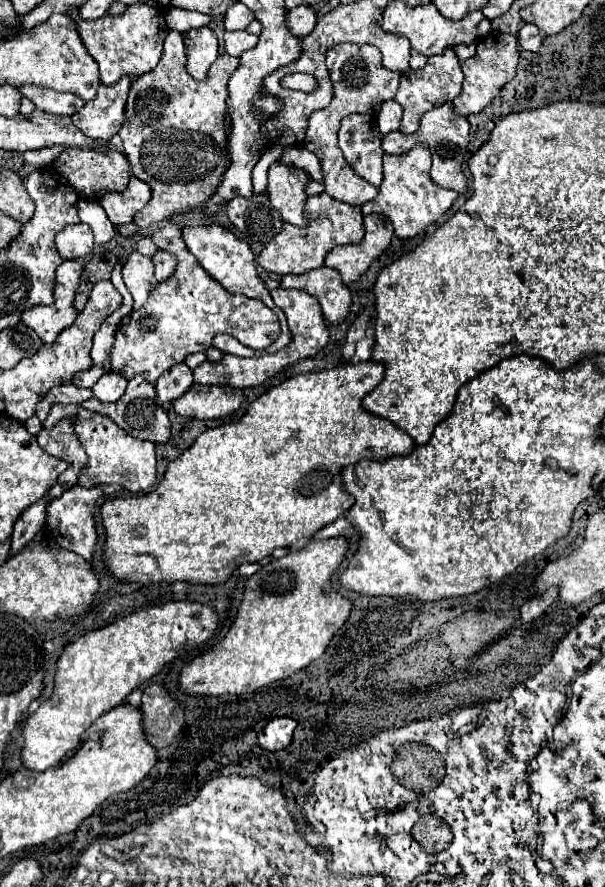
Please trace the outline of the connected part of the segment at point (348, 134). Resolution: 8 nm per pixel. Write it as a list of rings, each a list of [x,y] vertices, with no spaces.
[[[350,114],[344,118],[338,130],[340,148],[346,162],[356,174],[368,180],[372,186],[380,188],[382,184],[382,156],[376,120],[370,114]]]

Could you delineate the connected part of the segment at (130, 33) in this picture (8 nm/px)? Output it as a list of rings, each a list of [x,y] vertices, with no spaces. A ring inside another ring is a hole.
[[[138,2],[128,6],[128,10],[116,18],[102,16],[98,20],[84,22],[78,20],[78,10],[72,10],[72,14],[68,16],[78,22],[78,32],[92,58],[98,62],[101,84],[111,85],[124,76],[138,78],[158,64],[162,54],[162,42],[168,34],[162,10]]]

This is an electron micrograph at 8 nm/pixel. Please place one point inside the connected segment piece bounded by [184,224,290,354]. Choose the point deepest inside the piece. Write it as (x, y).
(225, 257)

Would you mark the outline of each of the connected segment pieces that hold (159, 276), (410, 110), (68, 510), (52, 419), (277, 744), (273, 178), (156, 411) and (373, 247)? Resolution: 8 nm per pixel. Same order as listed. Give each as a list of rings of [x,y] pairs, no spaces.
[[[156,252],[152,262],[156,266],[156,280],[158,282],[164,282],[176,268],[176,260],[172,260],[172,254],[168,254],[168,252]]]
[[[452,46],[444,48],[442,54],[428,58],[424,68],[410,70],[408,74],[401,75],[398,94],[394,96],[394,100],[404,108],[400,132],[412,134],[418,128],[424,112],[428,112],[436,106],[442,106],[448,100],[454,100],[460,94],[460,88],[462,88],[462,70],[460,70],[460,62],[458,62],[458,56],[456,56]]]
[[[74,486],[70,490],[66,490],[60,498],[52,500],[46,508],[46,528],[48,532],[58,540],[58,544],[66,550],[72,550],[76,554],[80,554],[82,558],[90,560],[94,546],[96,546],[96,528],[94,528],[94,504],[98,502],[98,498],[102,494],[114,494],[118,492],[118,486],[96,486],[96,488],[80,488]]]
[[[54,404],[54,406],[50,408],[48,418],[46,418],[46,426],[52,428],[58,420],[62,420],[62,418],[66,418],[66,416],[72,416],[72,406],[70,406],[70,404],[68,404],[68,406],[64,406],[64,404]]]
[[[274,718],[268,722],[268,726],[258,734],[258,744],[262,750],[276,752],[284,750],[292,742],[292,732],[298,726],[294,718]]]
[[[272,164],[268,168],[268,198],[282,216],[284,222],[304,228],[308,222],[304,220],[304,200],[306,200],[306,170],[288,168],[284,164]]]
[[[136,374],[132,380],[128,380],[128,388],[124,392],[124,396],[118,402],[100,402],[98,398],[90,398],[86,402],[82,402],[82,406],[90,412],[98,412],[98,414],[106,414],[108,418],[112,418],[126,434],[140,438],[140,440],[150,440],[154,444],[168,444],[170,440],[170,422],[168,416],[164,412],[164,408],[158,404],[156,400],[156,390],[154,384],[150,384],[142,374]]]
[[[380,214],[364,216],[364,230],[366,232],[362,242],[336,246],[324,258],[324,266],[340,272],[344,284],[354,282],[360,274],[364,274],[372,260],[376,260],[388,248],[390,238],[394,234],[394,228],[388,218]]]

